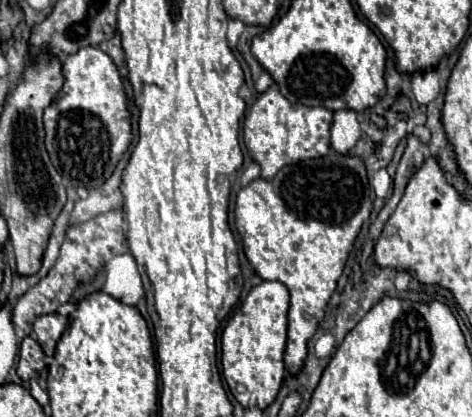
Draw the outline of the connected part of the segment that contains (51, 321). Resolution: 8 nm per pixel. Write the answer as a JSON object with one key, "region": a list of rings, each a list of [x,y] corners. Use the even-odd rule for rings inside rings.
{"region":[[[56,313],[42,315],[40,319],[36,319],[36,323],[34,323],[34,337],[36,337],[36,341],[42,347],[42,351],[48,357],[54,355],[56,343],[60,339],[60,335],[64,333],[64,327],[66,325],[68,325],[68,319],[66,317],[60,317]]]}

